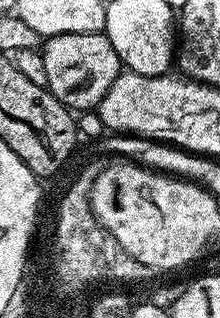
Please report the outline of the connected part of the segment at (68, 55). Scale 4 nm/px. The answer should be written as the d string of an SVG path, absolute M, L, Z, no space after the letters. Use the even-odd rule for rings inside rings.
M63 33L50 35L40 48L41 67L45 70L44 86L74 113L93 111L111 89L123 66L104 33Z

